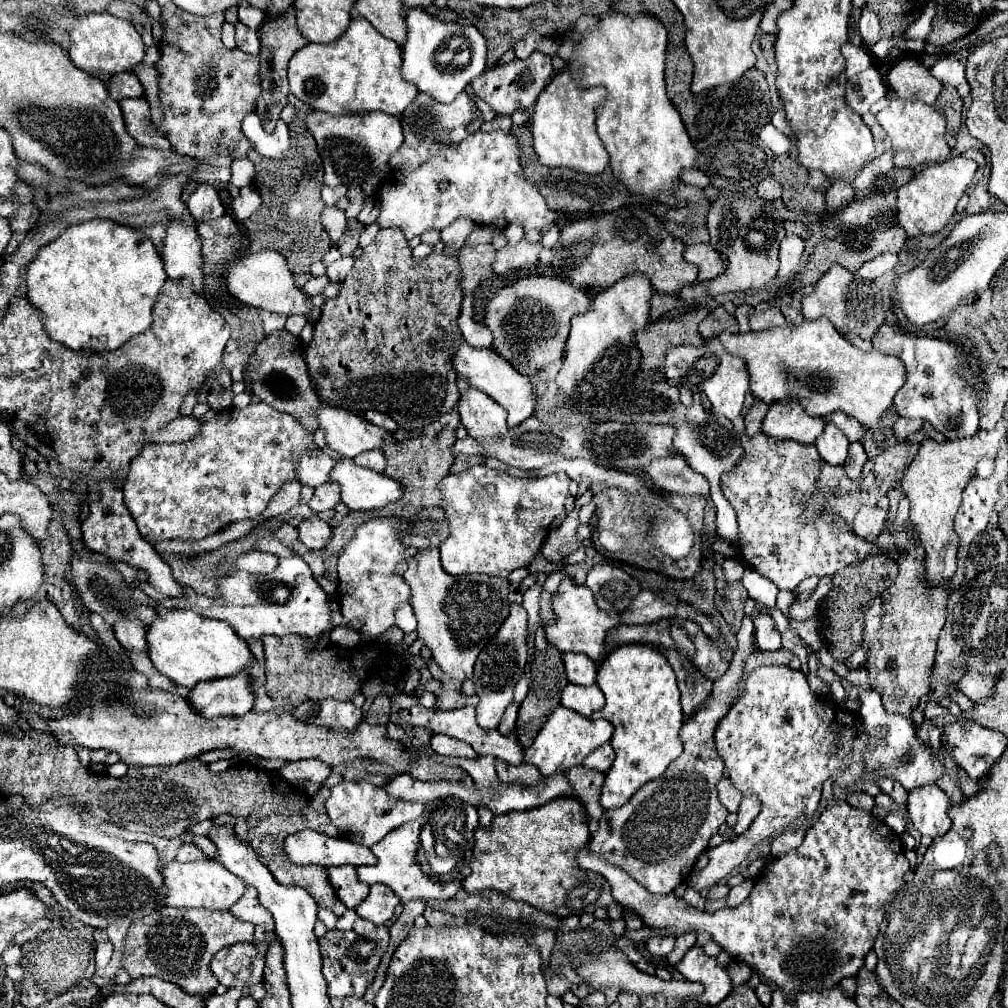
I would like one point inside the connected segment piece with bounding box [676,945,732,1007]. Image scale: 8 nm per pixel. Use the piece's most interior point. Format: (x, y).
(696, 966)

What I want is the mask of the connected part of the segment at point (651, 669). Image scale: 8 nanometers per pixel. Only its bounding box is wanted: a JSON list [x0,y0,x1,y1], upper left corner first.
[592,645,682,809]

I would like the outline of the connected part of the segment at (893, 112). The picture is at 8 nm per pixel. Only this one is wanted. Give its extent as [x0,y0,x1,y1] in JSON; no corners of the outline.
[876,99,950,169]

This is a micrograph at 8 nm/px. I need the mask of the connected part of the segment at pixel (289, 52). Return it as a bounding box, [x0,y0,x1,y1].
[256,7,308,123]

